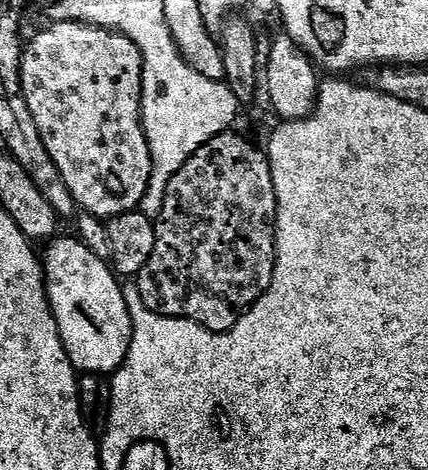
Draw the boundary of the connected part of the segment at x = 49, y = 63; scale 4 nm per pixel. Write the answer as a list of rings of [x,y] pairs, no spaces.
[[[58,22],[41,30],[33,39],[24,43],[21,52],[21,95],[27,100],[27,108],[31,108],[31,116],[35,116],[35,128],[39,128],[39,136],[51,152],[51,160],[55,160],[55,168],[59,168],[59,176],[63,176],[63,184],[71,192],[78,207],[86,214],[108,220],[136,211],[142,205],[143,192],[147,190],[151,174],[151,154],[147,144],[145,130],[141,126],[141,53],[137,45],[127,36],[118,34],[115,30],[105,30],[102,26],[88,26],[82,22]]]

